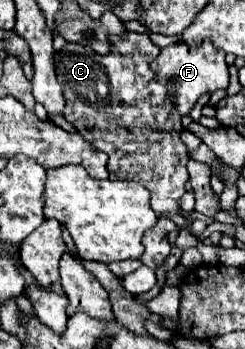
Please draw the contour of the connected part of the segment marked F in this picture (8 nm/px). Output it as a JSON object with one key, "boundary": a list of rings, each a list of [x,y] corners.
{"boundary":[[[210,41],[197,48],[190,48],[186,43],[176,43],[170,47],[160,49],[160,55],[152,61],[152,71],[156,73],[158,81],[164,83],[176,99],[176,109],[180,115],[188,115],[194,103],[204,93],[214,93],[218,89],[228,87],[228,65],[225,60],[226,53],[215,49]]]}

